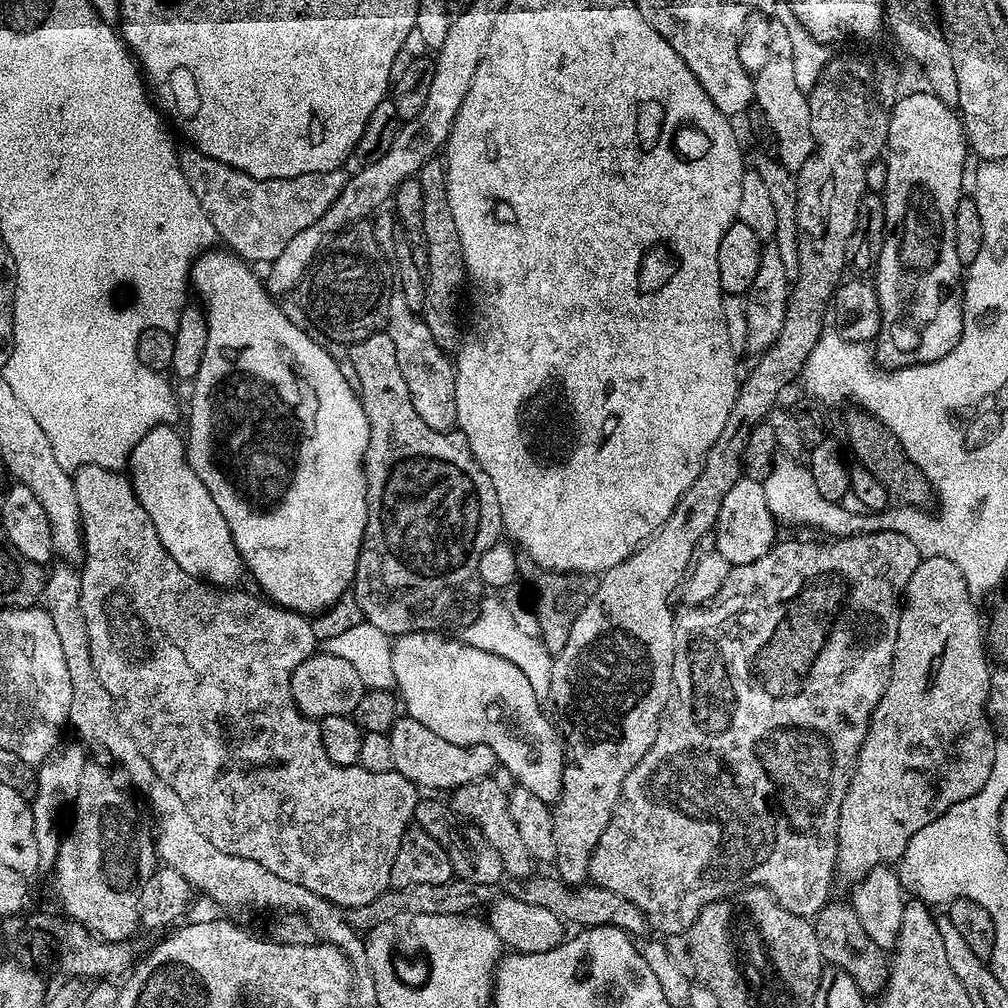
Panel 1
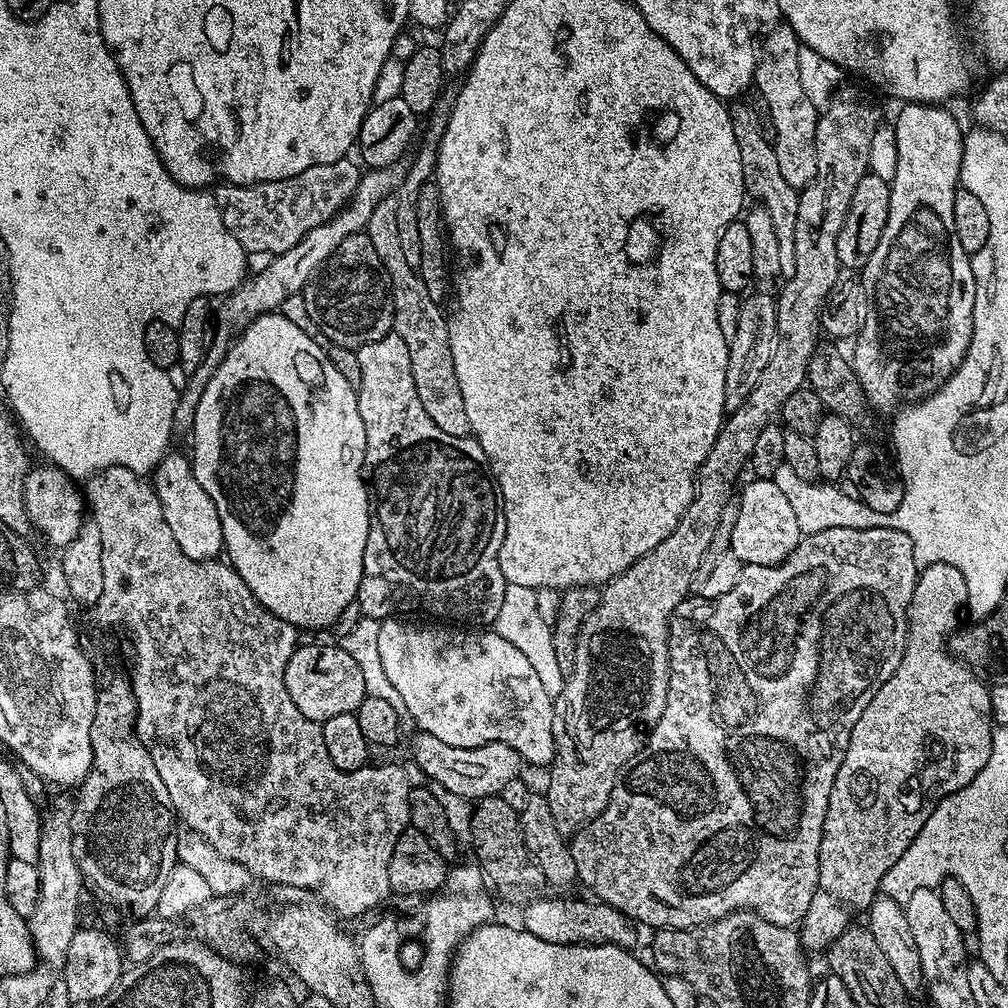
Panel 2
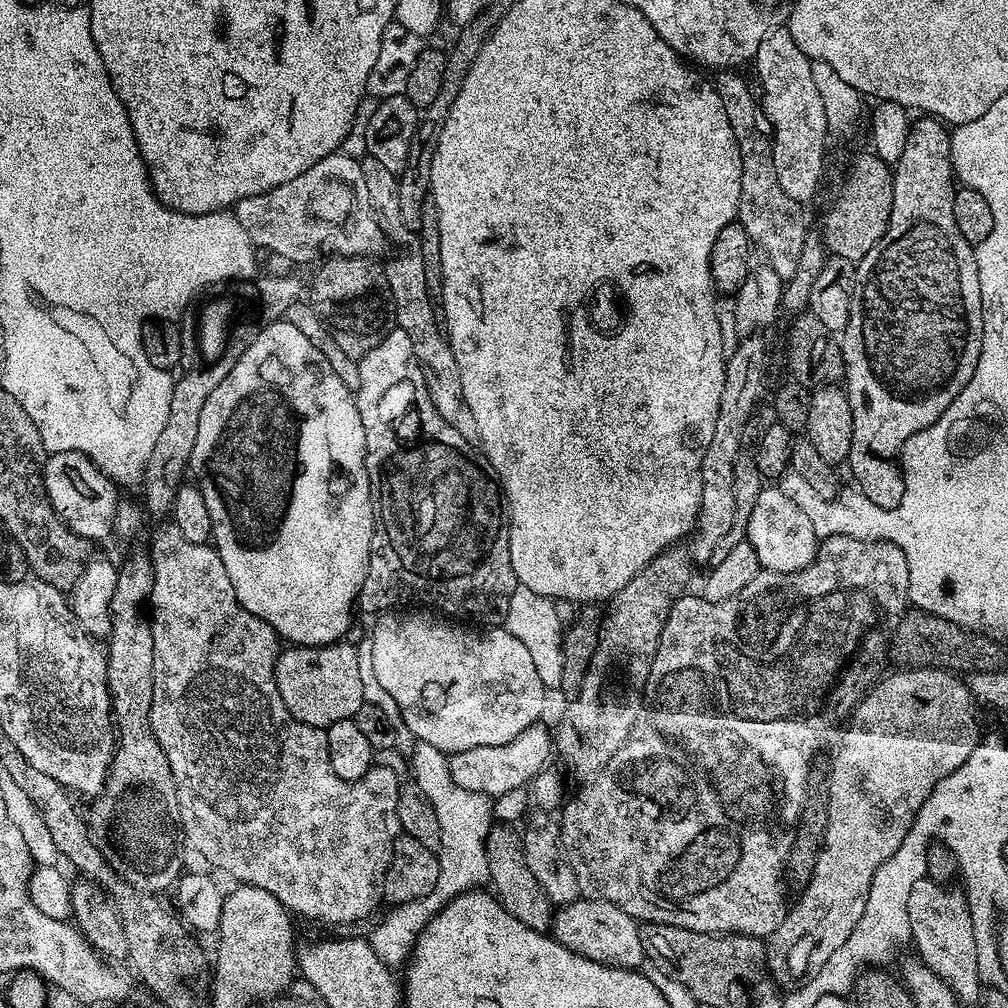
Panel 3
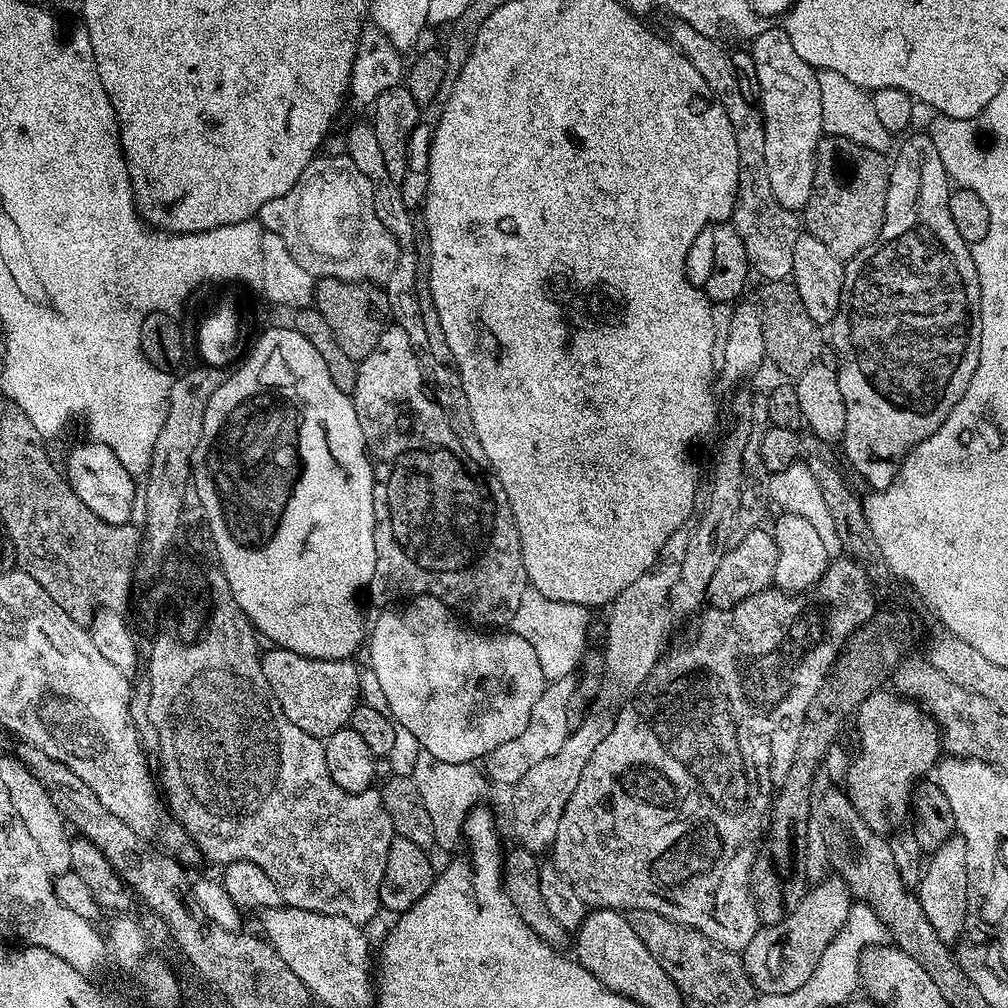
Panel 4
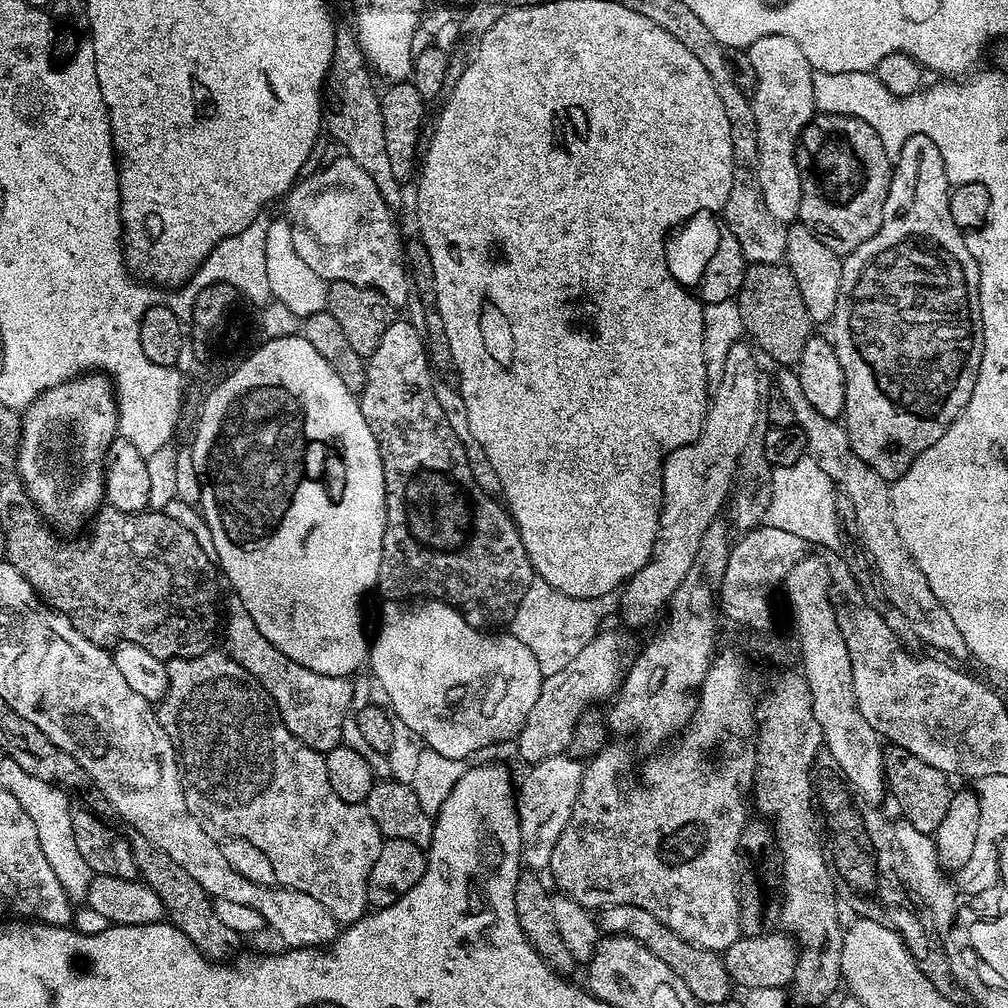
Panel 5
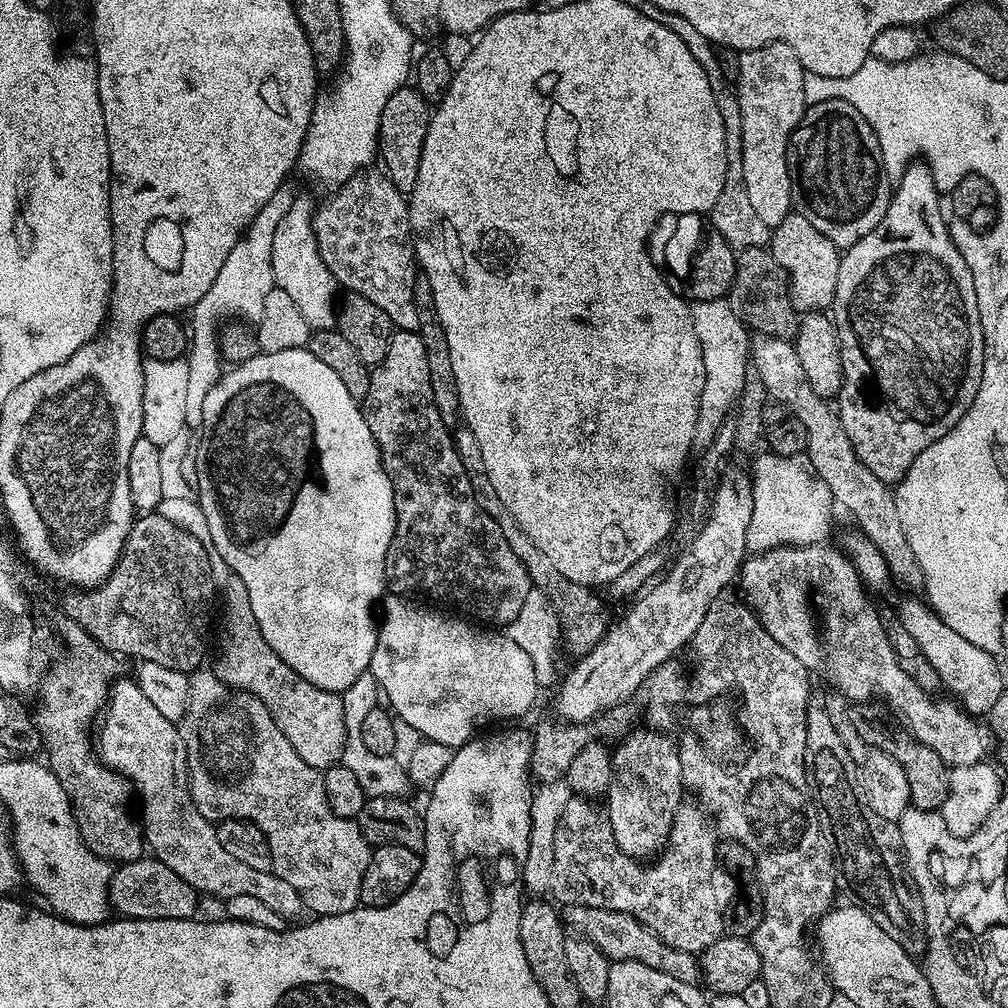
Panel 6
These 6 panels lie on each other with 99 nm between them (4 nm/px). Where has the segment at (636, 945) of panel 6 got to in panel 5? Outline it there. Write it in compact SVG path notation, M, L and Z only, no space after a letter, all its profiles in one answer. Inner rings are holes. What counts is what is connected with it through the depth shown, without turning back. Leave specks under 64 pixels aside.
M623 904L599 909L598 923L601 933L609 936L634 938L634 942L646 946L646 950L650 950L650 954L654 954L654 958L662 958L662 962L666 962L666 966L670 966L670 970L674 970L674 974L678 974L678 978L682 978L682 982L686 982L690 994L694 994L694 998L700 1001L701 1005L721 1003L733 995L734 985L726 970L721 953L711 952L702 946L694 946L690 942L686 942L678 934L674 934L674 930L670 930L670 926L658 922L658 918L654 918L654 914L642 910L642 906Z

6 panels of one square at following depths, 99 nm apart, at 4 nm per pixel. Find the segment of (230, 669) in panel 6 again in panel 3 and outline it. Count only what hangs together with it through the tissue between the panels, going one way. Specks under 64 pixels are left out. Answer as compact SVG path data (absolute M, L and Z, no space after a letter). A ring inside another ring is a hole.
M337 642L326 646L288 646L281 651L274 666L274 678L286 710L298 722L327 729L334 722L351 720L364 705L362 677L358 671L358 647Z

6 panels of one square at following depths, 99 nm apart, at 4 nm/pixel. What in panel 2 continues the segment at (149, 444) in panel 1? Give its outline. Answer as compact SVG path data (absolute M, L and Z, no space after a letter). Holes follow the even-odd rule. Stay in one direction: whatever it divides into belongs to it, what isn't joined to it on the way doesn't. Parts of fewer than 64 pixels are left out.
M169 451L156 465L155 476L154 487L162 506L162 518L166 518L166 526L170 526L170 534L174 534L174 542L178 542L182 554L195 560L217 559L224 547L222 522L210 494L198 486L189 457L185 453L183 456L180 452Z

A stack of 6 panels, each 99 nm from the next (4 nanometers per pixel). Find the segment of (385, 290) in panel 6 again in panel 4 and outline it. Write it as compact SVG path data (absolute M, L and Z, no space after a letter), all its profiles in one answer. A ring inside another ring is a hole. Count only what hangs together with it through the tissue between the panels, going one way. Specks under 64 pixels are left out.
M317 155L308 163L306 170L302 170L298 182L282 194L282 198L270 198L270 202L260 208L258 219L265 232L276 232L281 236L295 262L315 278L325 276L384 286L398 266L400 245L392 231L378 218L372 184L348 155Z

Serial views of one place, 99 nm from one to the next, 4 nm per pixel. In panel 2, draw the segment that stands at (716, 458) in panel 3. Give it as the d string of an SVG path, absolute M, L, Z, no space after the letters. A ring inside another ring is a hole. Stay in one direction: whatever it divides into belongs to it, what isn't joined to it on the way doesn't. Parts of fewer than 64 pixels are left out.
M752 290L740 301L740 313L736 319L736 329L728 341L728 361L726 362L726 390L724 391L725 413L736 412L742 402L754 390L770 354L774 354L776 341L776 296L768 292Z

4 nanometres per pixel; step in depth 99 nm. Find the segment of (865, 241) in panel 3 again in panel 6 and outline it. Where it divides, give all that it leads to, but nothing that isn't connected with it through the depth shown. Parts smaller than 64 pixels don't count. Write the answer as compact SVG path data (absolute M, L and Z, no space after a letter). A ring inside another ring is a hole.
M827 100L826 102L809 104L805 107L804 117L798 122L796 129L788 135L788 169L790 170L790 194L792 195L793 209L799 216L806 218L806 222L814 225L819 232L826 234L826 238L830 238L830 242L834 242L836 247L841 250L854 246L862 237L870 234L870 230L874 230L874 226L878 226L878 222L882 222L888 204L892 201L893 189L890 187L890 181L884 169L882 150L878 146L878 138L870 126L870 122L866 122L866 118L862 118L862 114L858 114L858 110L854 110L854 106L850 106L850 102L845 100Z

